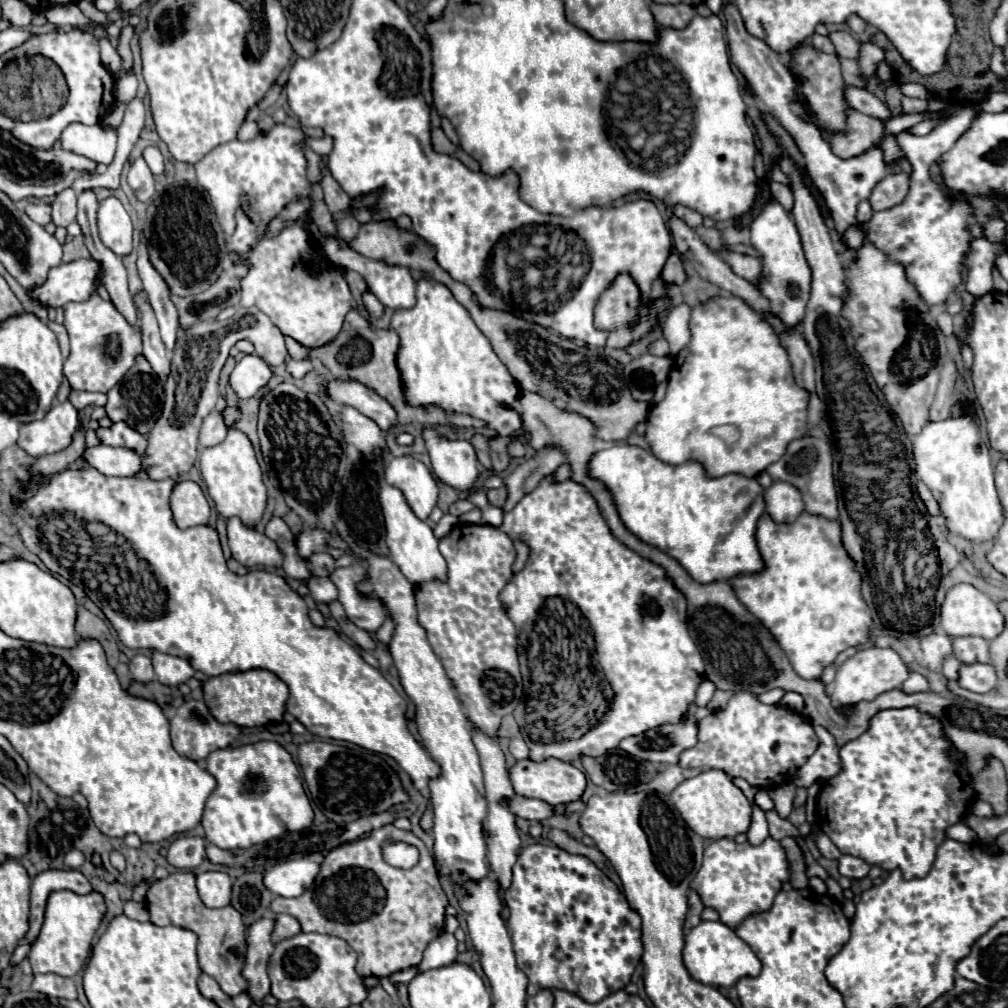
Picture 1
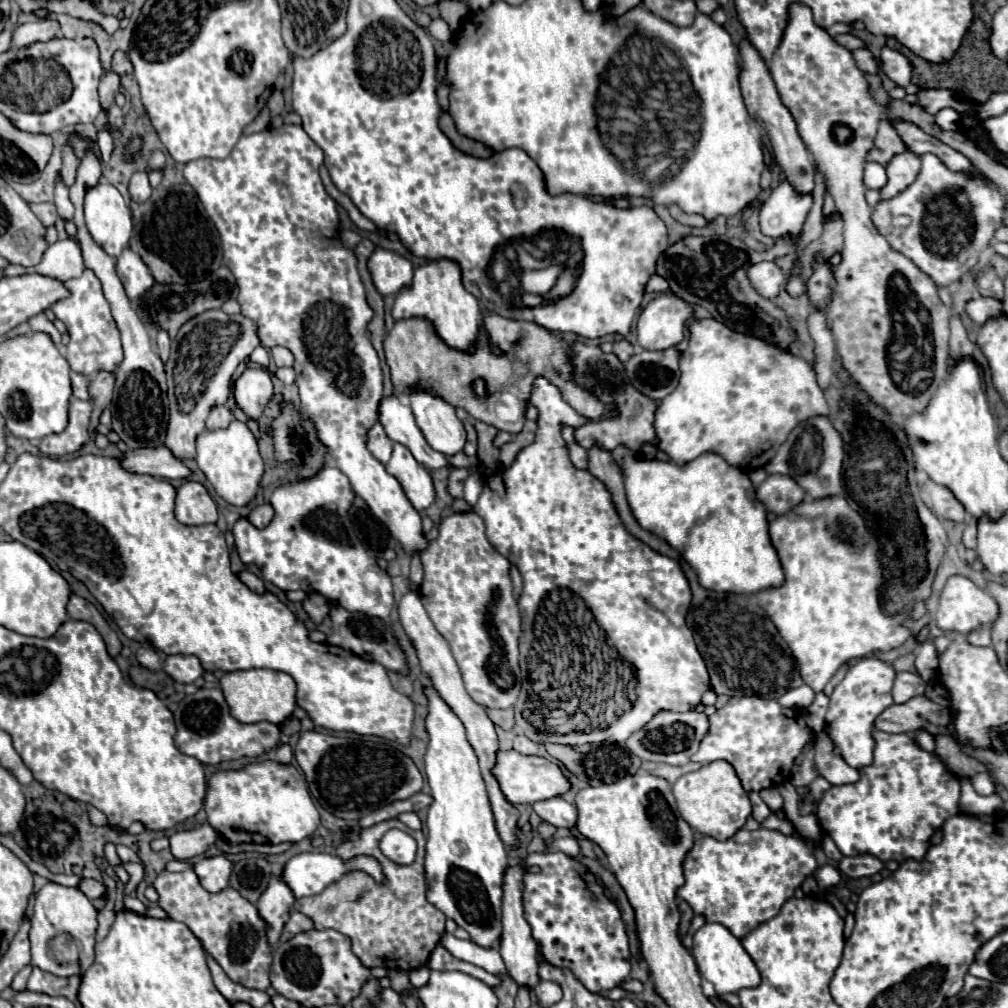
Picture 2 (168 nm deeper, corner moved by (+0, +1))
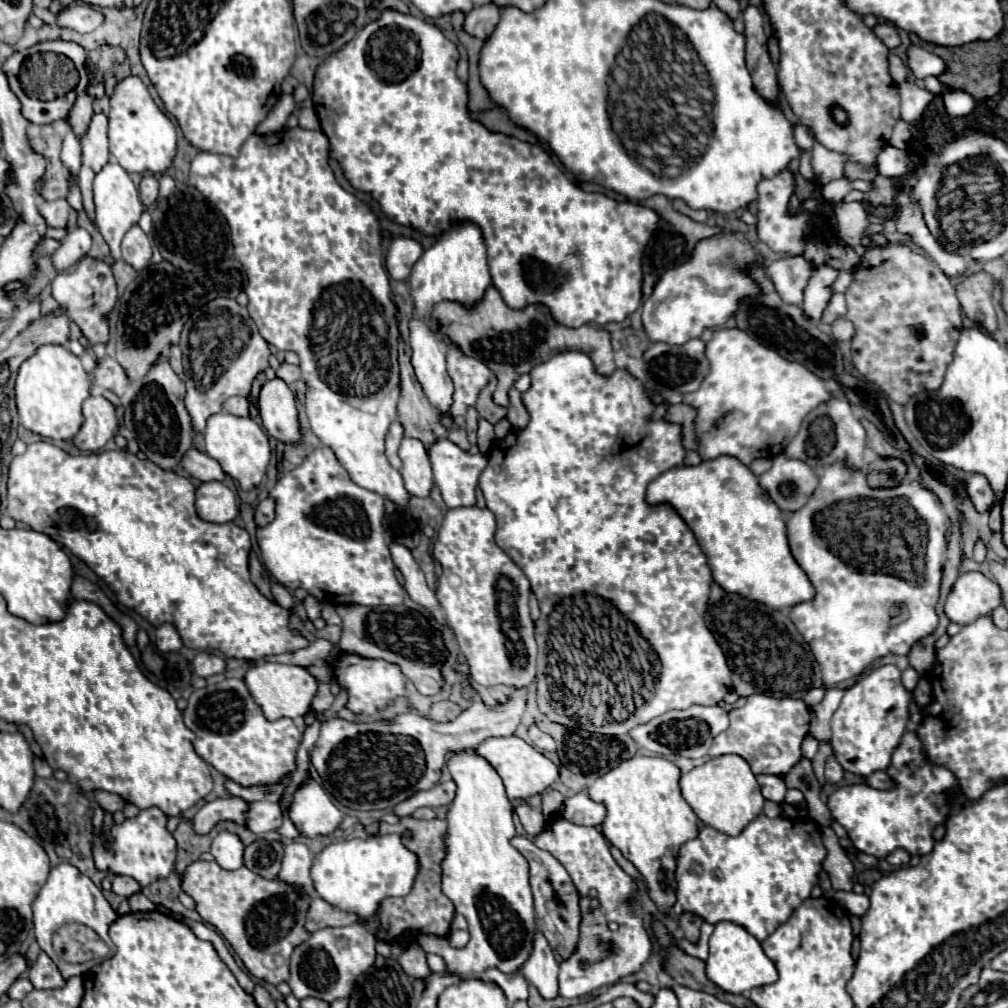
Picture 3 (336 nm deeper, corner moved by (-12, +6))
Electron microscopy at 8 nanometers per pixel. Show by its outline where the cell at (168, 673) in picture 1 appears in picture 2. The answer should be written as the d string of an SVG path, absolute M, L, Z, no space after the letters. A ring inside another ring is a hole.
M168 655L164 671L178 683L194 683L202 673L202 665L194 655Z

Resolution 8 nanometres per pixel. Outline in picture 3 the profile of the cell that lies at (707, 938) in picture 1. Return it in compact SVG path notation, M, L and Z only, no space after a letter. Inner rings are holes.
M718 922L710 936L710 954L706 960L706 976L730 994L744 994L756 986L772 984L778 980L774 962L764 954L760 942L742 926L734 922Z

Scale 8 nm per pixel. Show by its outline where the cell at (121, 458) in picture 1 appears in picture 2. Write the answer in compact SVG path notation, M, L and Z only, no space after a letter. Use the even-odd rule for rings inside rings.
M144 447L144 451L128 449L120 457L120 465L128 467L128 471L164 479L184 479L190 473L186 465L178 461L166 447Z

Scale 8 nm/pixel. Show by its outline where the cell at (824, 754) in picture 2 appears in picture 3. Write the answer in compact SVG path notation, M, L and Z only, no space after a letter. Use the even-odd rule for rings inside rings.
M876 772L872 774L870 778L866 778L866 782L872 786L872 788L878 788L878 790L888 790L894 786L892 778L886 774L886 772Z

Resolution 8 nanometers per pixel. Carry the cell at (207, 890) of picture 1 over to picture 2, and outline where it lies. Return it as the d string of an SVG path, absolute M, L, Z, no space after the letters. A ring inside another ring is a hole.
M216 855L216 857L208 857L208 859L202 859L194 865L194 871L200 879L200 885L210 891L210 893L220 893L228 887L228 877L230 877L230 871L232 871L232 863L222 857L222 855Z

